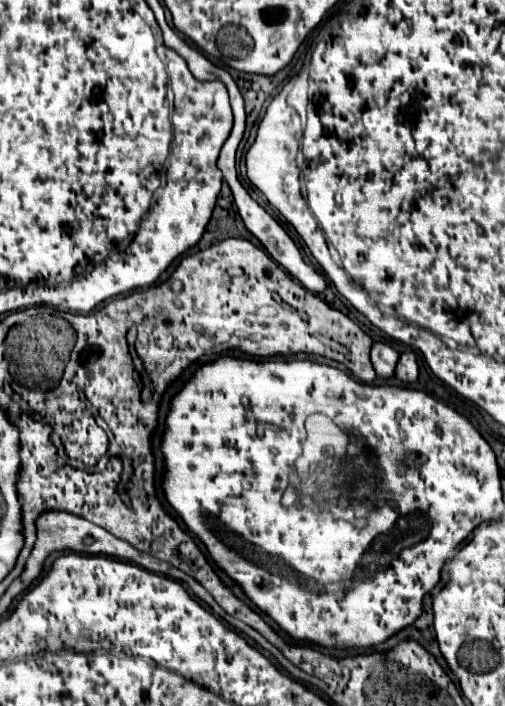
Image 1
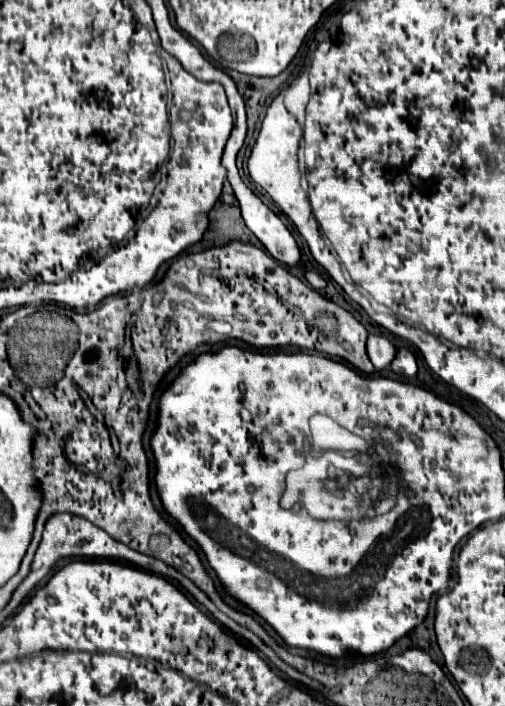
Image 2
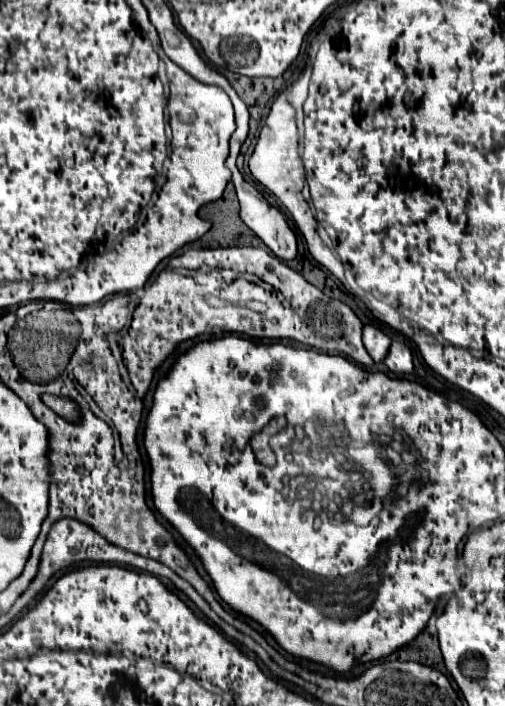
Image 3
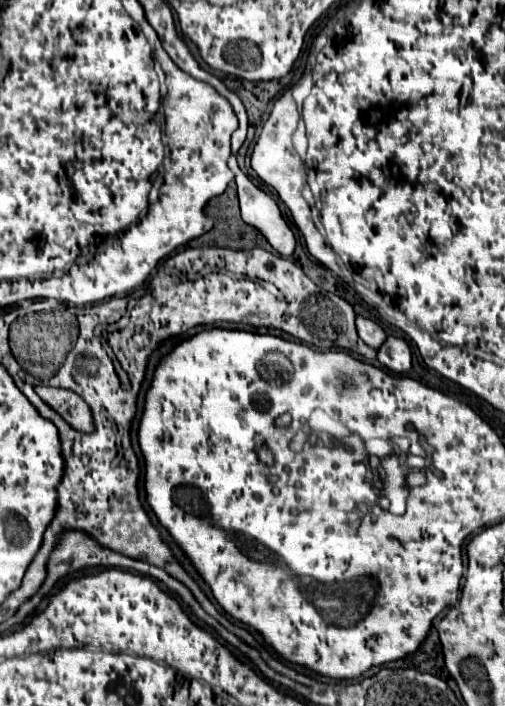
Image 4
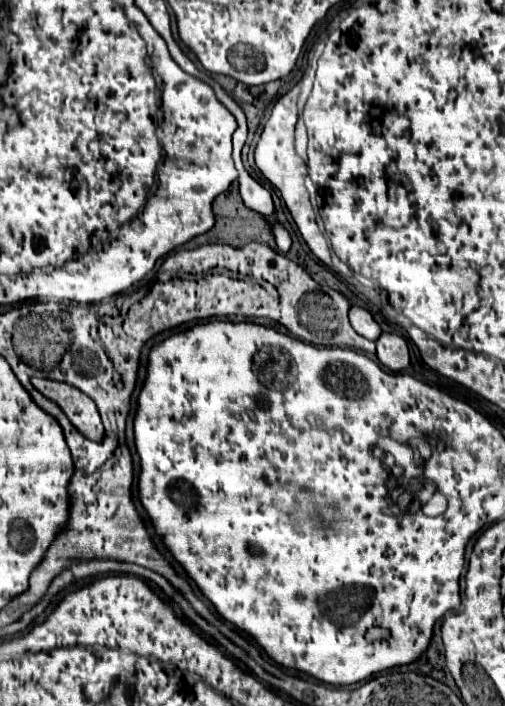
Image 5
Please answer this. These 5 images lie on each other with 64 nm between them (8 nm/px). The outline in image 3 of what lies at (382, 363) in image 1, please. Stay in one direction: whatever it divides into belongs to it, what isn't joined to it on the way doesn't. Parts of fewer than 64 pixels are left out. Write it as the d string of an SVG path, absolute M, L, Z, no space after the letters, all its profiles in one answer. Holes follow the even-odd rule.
M364 326L364 346L368 350L368 354L372 356L372 360L378 364L378 362L384 362L386 354L388 354L388 348L392 344L392 340L378 328L374 326Z

